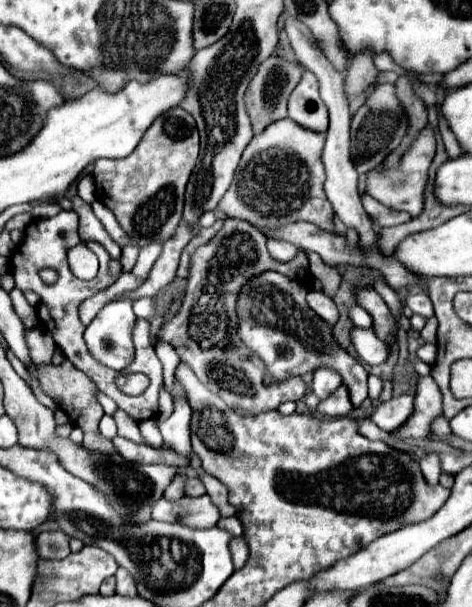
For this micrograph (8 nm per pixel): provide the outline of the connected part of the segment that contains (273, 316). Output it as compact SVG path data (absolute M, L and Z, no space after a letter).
M265 271L253 277L239 295L241 339L265 361L271 381L303 375L317 367L335 367L349 389L353 407L361 407L367 399L367 369L335 343L331 327L313 315L305 295L307 289L303 285L277 271Z

